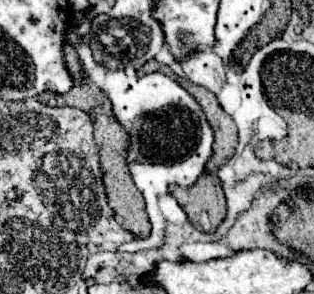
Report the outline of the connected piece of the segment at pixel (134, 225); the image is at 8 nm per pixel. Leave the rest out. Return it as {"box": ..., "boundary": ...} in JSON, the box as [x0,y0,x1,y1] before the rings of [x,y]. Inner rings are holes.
{"box":[38,77,152,237],"boundary":[[[86,77],[82,85],[78,81],[74,81],[74,89],[68,91],[66,95],[40,93],[38,101],[42,101],[42,105],[50,105],[50,107],[76,107],[76,109],[82,109],[84,113],[90,115],[90,119],[94,121],[94,141],[100,149],[100,169],[104,175],[108,203],[114,209],[114,217],[134,237],[148,237],[152,227],[150,227],[150,221],[146,215],[146,203],[144,203],[142,193],[134,187],[134,181],[132,181],[130,169],[128,169],[128,161],[126,161],[126,153],[130,147],[130,133],[114,117],[110,99]]]}

